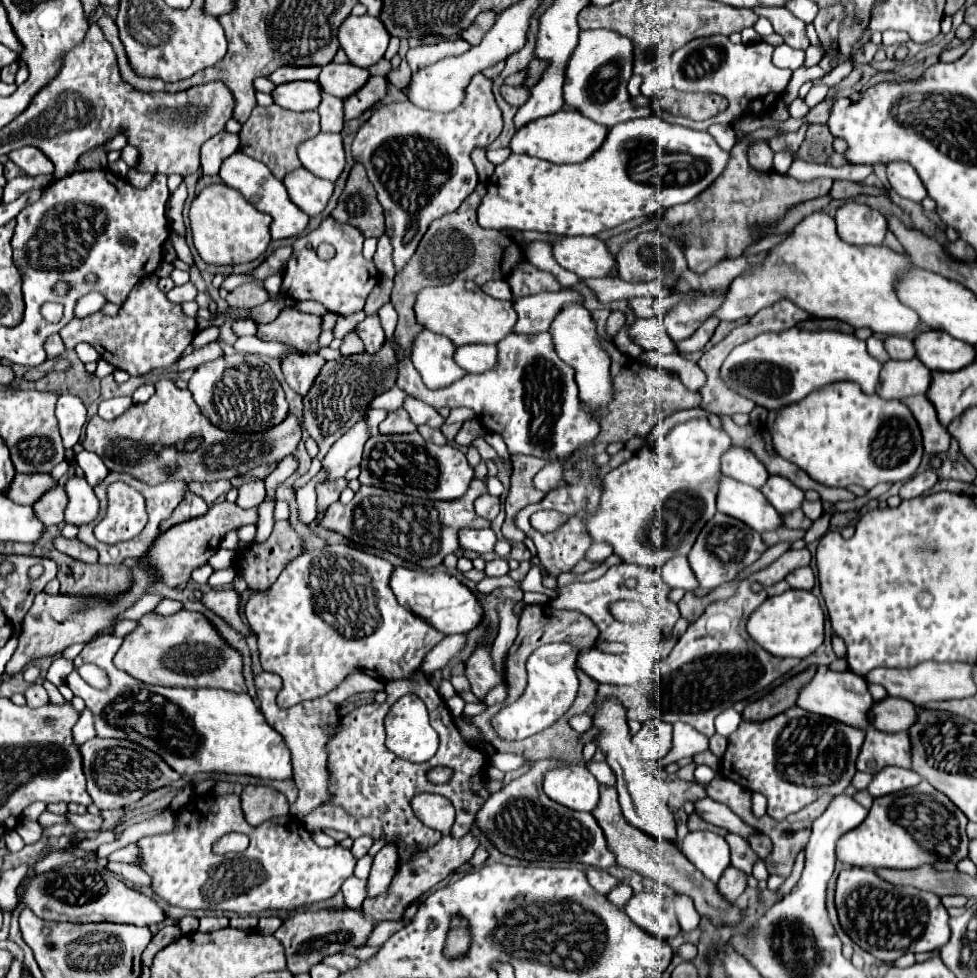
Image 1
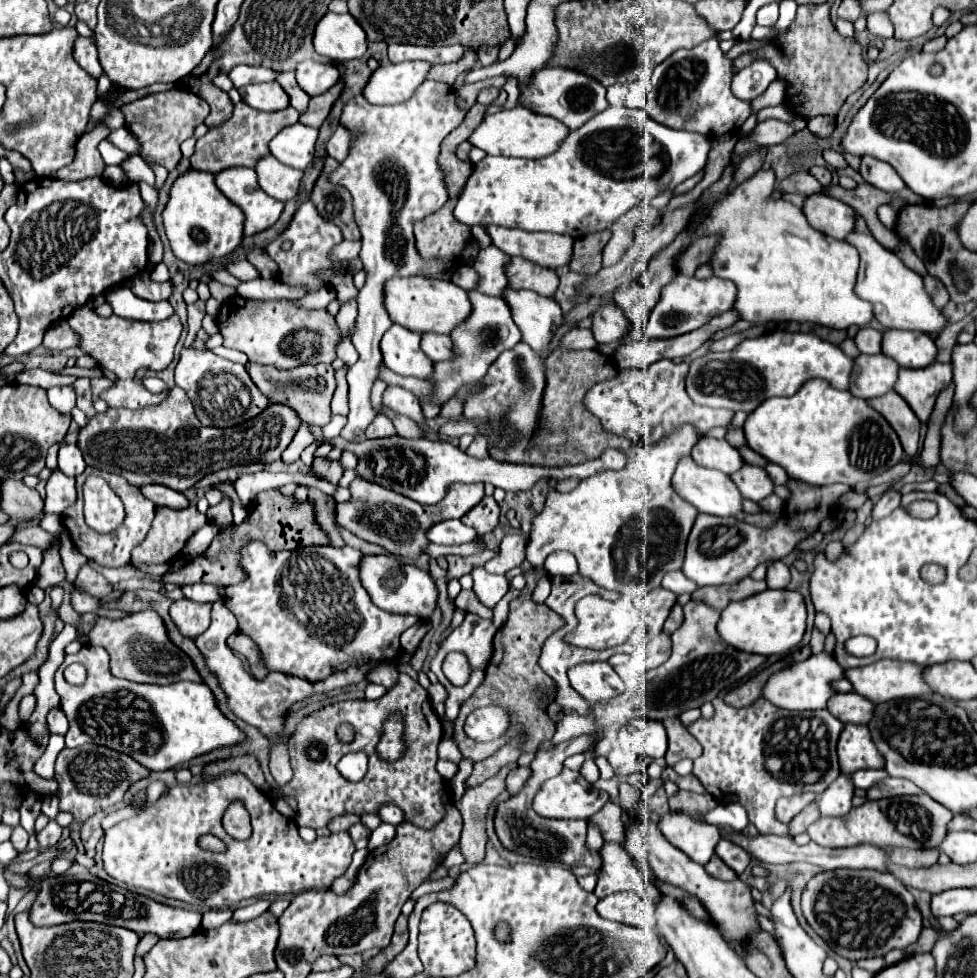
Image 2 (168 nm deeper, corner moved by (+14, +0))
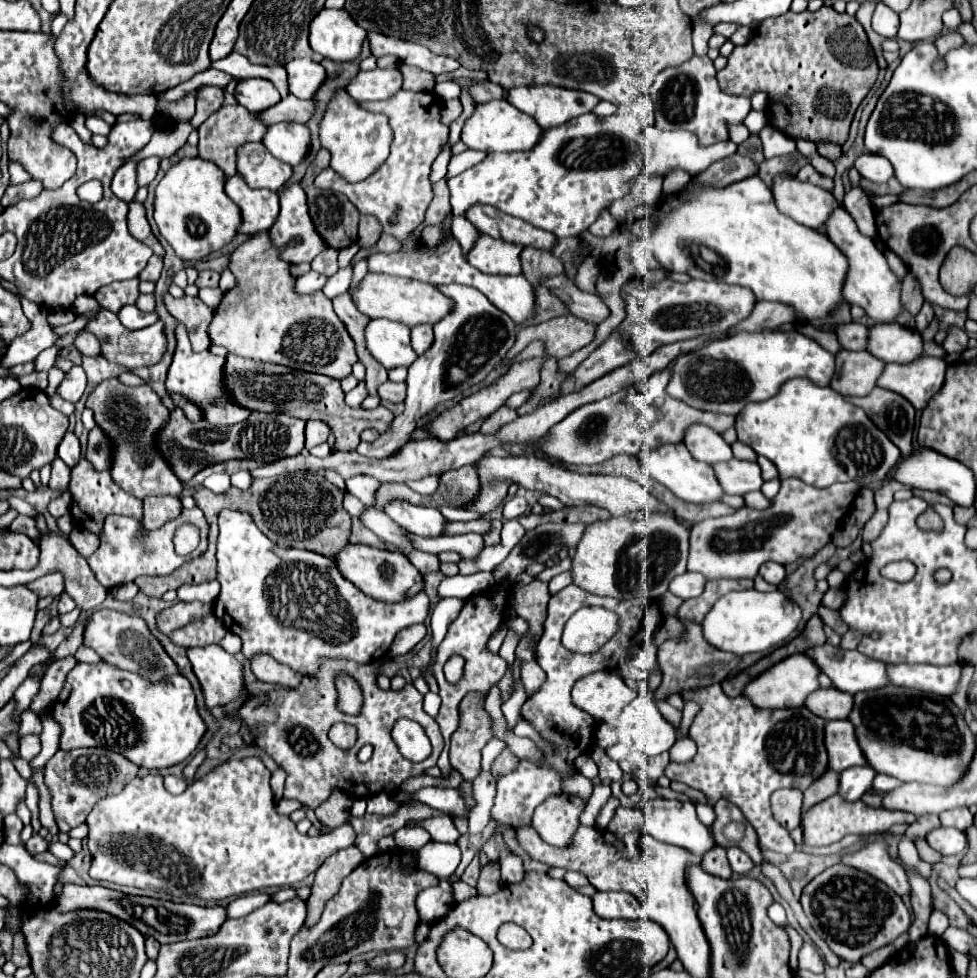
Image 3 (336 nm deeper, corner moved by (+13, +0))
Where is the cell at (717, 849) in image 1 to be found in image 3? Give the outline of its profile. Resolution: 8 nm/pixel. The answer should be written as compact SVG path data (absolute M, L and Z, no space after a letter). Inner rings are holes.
M649 799L649 801L645 801L643 815L645 815L643 831L649 833L651 837L655 837L657 841L683 847L683 849L687 849L693 855L705 855L715 845L711 829L705 827L697 819L695 805L691 801L681 803L681 801L669 801L669 799Z

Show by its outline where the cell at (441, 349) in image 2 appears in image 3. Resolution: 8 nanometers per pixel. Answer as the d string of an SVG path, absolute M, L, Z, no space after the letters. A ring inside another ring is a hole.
M417 325L411 329L411 347L417 355L423 355L433 345L433 327L431 325Z

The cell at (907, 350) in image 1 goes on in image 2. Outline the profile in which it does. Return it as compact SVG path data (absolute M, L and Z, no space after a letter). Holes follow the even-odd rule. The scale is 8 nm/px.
M862 327L856 337L854 337L854 343L858 347L860 353L882 353L882 333L872 329L872 327Z

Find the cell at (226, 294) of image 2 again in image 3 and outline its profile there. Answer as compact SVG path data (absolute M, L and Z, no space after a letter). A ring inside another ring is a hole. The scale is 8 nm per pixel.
M201 271L195 285L201 287L217 287L219 285L219 273L217 271Z

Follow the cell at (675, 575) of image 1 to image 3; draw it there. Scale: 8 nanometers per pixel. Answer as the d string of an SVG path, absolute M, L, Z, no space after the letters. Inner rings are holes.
M683 573L677 575L671 583L669 583L669 591L681 599L691 599L691 597L699 597L703 593L705 587L705 577L701 577L701 573Z

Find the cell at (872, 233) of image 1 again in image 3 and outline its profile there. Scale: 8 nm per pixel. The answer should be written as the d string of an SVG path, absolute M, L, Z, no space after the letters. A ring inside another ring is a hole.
M781 173L773 181L773 195L781 213L801 225L821 231L833 211L839 207L831 191L797 181L789 173Z

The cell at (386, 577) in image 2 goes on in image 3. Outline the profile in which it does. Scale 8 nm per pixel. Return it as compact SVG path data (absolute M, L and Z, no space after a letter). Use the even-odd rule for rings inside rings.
M347 545L337 557L337 567L345 577L365 595L385 601L385 603L399 603L407 601L409 597L421 593L425 589L423 575L419 569L403 555L397 551L387 551L387 549L377 549L377 547L367 547L367 545Z

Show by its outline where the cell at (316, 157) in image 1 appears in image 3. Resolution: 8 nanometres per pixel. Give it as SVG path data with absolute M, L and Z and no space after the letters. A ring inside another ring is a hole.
M275 123L263 137L263 145L283 163L299 165L311 145L311 133L301 123Z

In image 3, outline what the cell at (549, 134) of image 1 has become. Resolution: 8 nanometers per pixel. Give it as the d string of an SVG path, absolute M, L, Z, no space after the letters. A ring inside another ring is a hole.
M501 99L501 101L489 101L485 105L477 105L477 111L463 127L461 141L469 149L477 149L485 153L515 153L515 151L531 151L537 145L537 141L541 141L541 135L543 129L537 125L533 117L521 113L509 101Z

